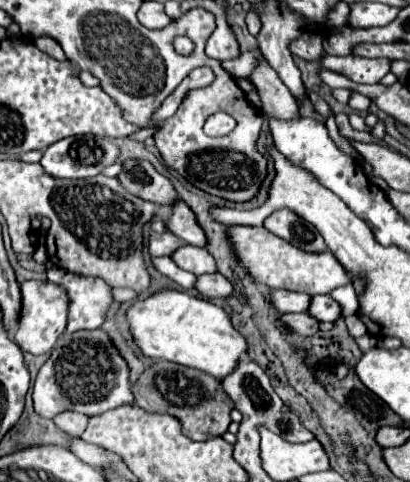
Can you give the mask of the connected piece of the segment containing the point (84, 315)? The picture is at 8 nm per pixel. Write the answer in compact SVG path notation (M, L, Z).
M49 265L47 281L55 285L63 285L69 297L69 315L67 315L67 331L75 333L81 329L97 329L109 307L111 287L97 277L81 277L73 275L61 267Z

